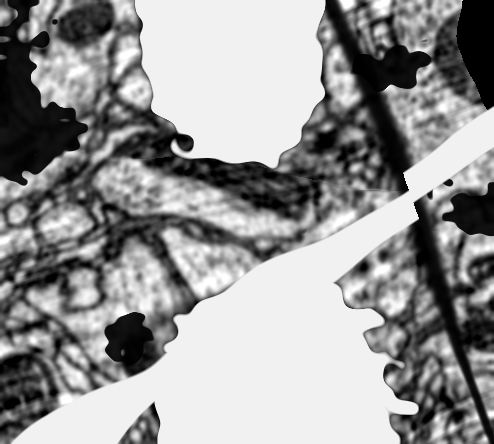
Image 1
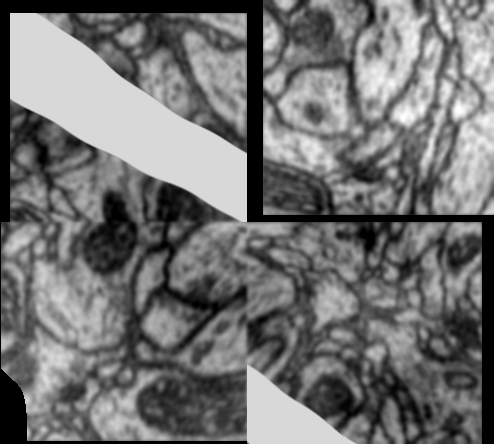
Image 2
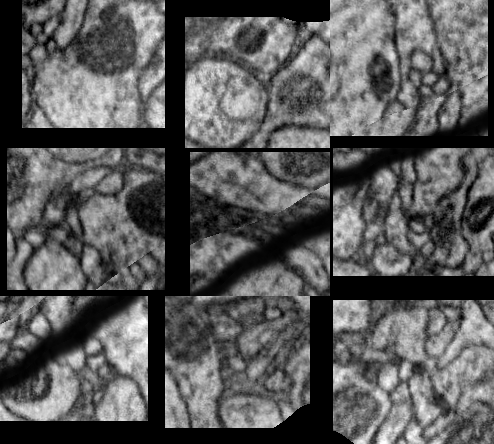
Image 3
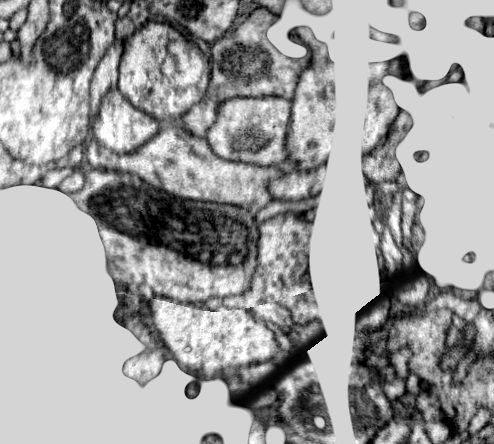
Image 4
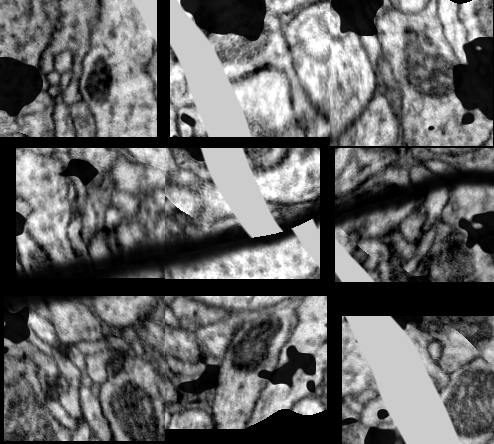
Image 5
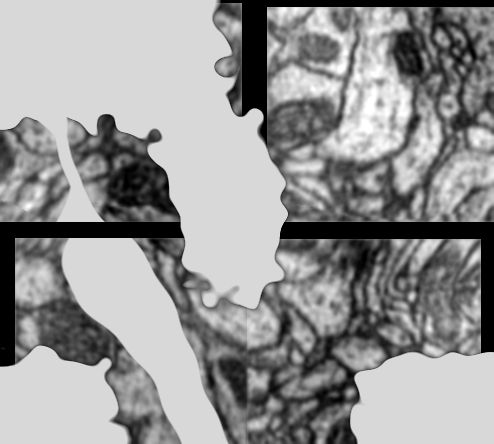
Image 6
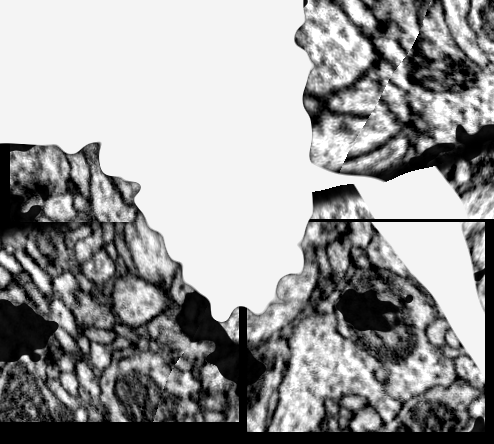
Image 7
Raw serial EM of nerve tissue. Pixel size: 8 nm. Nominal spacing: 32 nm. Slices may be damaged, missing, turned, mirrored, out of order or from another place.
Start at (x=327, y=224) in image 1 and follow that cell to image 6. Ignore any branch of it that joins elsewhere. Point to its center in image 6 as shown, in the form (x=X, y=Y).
(x=326, y=302)

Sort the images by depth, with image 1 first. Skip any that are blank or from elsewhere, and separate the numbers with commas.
1, 2, 4, 3, 5, 7, 6

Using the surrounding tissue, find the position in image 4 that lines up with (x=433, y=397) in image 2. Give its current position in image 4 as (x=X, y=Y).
(x=459, y=396)

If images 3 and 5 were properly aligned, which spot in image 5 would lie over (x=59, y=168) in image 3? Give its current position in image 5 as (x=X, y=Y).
(x=469, y=159)

